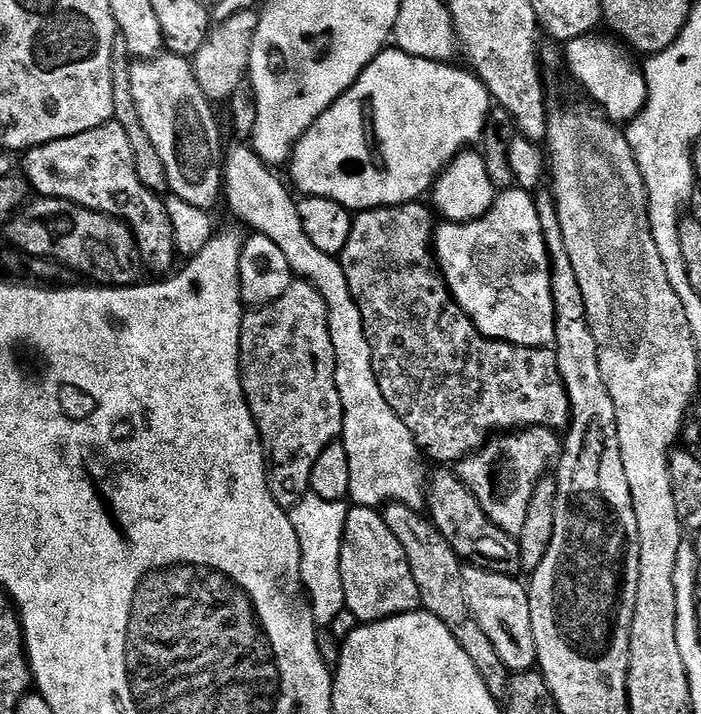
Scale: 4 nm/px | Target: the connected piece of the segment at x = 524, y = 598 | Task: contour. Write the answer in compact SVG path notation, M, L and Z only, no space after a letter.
M465 566L462 570L466 606L470 606L470 614L474 614L478 626L482 626L494 650L498 650L498 658L502 658L512 674L536 668L534 626L530 626L530 598L527 587L518 581L516 576L503 576L475 566Z

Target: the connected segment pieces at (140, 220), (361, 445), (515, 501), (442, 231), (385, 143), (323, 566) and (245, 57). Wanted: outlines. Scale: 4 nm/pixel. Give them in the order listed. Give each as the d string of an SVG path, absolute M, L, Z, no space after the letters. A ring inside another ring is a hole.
M109 122L77 136L30 148L23 153L22 160L22 175L33 193L69 200L127 224L136 239L140 263L147 271L149 268L152 272L168 274L177 267L178 253L170 214L164 200L146 190L138 179L138 170L134 170L134 150L130 150L130 138L126 138L126 130L122 130L120 124Z
M240 142L235 146L237 148L227 149L224 161L222 192L226 204L228 200L229 210L241 220L241 225L249 224L253 233L270 238L270 242L282 250L286 262L290 262L292 273L311 280L322 298L326 298L330 338L334 342L338 394L342 398L344 411L342 443L346 446L346 458L350 458L348 495L351 503L361 508L379 509L391 502L423 509L426 504L426 472L424 476L420 469L422 453L416 447L410 430L406 430L402 418L390 410L390 402L386 402L386 398L382 398L382 390L378 390L372 369L370 342L366 342L366 330L362 326L362 314L354 294L350 294L350 286L339 259L322 254L322 250L318 250L318 246L306 238L306 230L302 230L302 218L298 218L298 203L292 200L293 193L289 185L284 185L272 173L275 171L263 164L256 151L247 143Z
M525 428L489 439L483 448L471 452L458 464L460 481L478 498L482 510L506 534L519 537L526 523L526 506L536 484L549 471L548 463L555 461L562 451L562 440L551 428Z
M510 187L503 189L497 195L496 201L490 206L490 210L482 218L472 220L468 224L441 223L434 232L434 255L440 269L440 275L444 277L448 288L452 291L452 297L462 306L464 313L474 322L474 326L486 338L501 340L507 344L517 344L523 348L546 348L555 345L556 342L556 319L554 318L554 298L550 290L550 278L552 277L552 264L548 261L546 242L542 234L542 222L538 222L538 210L533 193L525 192L523 188Z
M385 50L379 52L372 59L370 66L366 66L366 70L362 70L362 74L350 86L350 90L346 90L332 103L332 105L319 116L314 122L314 126L310 126L310 130L306 130L306 134L302 134L302 138L296 141L295 148L292 149L292 159L290 161L290 169L292 168L291 183L296 183L295 191L304 196L321 196L322 198L330 198L334 202L338 202L342 207L351 210L353 213L364 212L368 208L389 208L395 204L410 204L419 201L421 198L427 197L431 193L433 184L436 183L437 176L443 172L444 167L448 165L460 152L465 151L469 146L481 139L484 135L484 126L488 122L488 114L490 111L490 97L486 86L471 71L465 70L463 67L452 68L451 63L441 62L439 60L423 60L422 58L414 58L410 54L399 50Z
M311 494L303 496L290 510L302 554L300 583L312 607L312 616L320 626L331 626L334 617L346 610L346 594L342 590L342 538L348 510L349 505L343 500L327 500Z
M247 8L230 18L219 21L209 31L206 42L202 42L202 50L191 57L192 69L198 78L198 86L202 86L202 94L213 102L226 102L246 82L250 66L250 50L254 46L254 34L258 34L260 12L256 8Z

